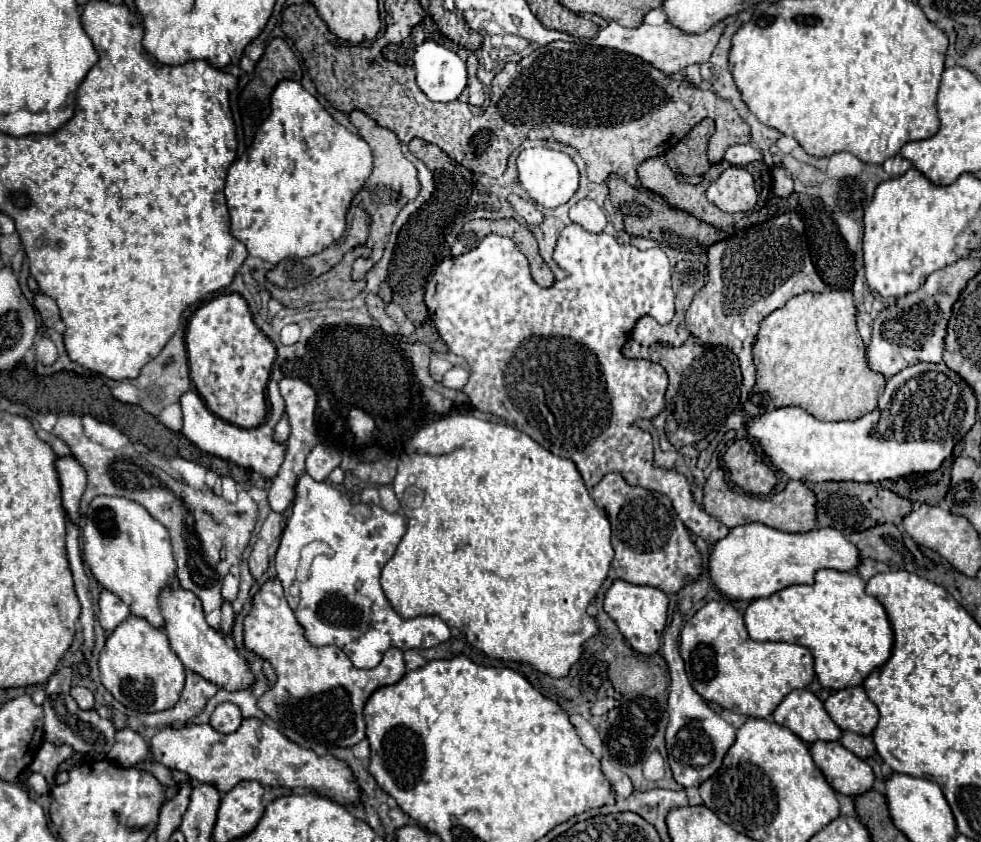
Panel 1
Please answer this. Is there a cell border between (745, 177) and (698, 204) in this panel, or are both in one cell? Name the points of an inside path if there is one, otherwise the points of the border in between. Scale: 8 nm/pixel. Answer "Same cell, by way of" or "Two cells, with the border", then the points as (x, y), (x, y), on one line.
Two cells, with the border (708, 188), (706, 195), (707, 200), (711, 204), (720, 208), (724, 213), (745, 214)

